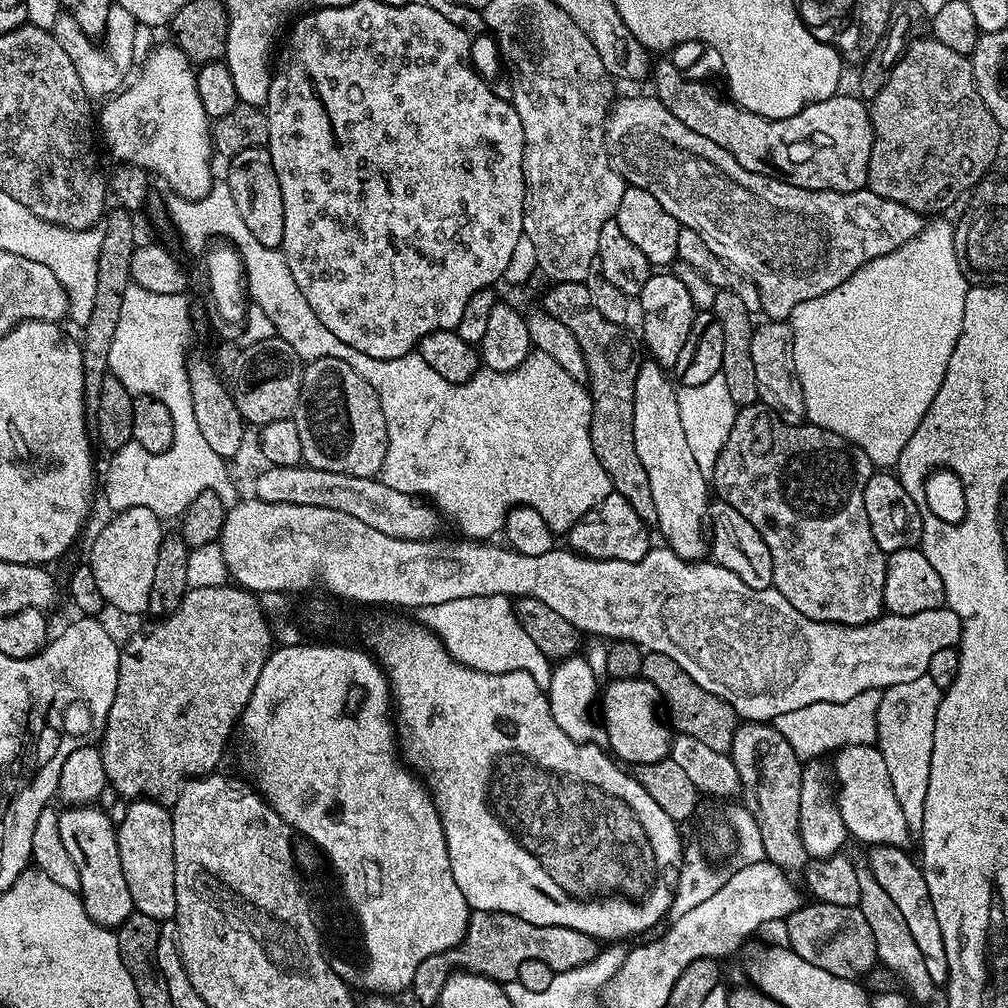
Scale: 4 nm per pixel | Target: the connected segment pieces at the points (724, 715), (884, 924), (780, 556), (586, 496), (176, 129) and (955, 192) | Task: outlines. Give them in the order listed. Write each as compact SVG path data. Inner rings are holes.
M645 651L640 676L658 690L667 719L679 735L698 738L698 742L710 746L710 750L728 752L731 749L732 736L738 727L738 717L730 702L718 698L718 694L702 691L682 670L682 666L678 666L674 658L666 658L666 654Z
M867 870L858 871L858 886L860 887L858 906L862 910L862 915L866 918L870 930L874 930L877 961L881 965L884 963L894 975L901 978L909 997L912 997L915 992L938 992L938 985L926 971L926 958L922 954L922 950L918 950L918 945L915 944L898 906L894 906L890 894L886 894L883 886Z
M763 404L743 405L737 411L734 418L734 426L730 430L730 438L726 438L726 446L722 446L722 454L718 454L718 462L714 466L710 477L711 487L719 499L729 503L739 514L747 519L758 530L762 540L769 547L773 558L773 580L772 587L802 614L811 620L817 620L823 624L869 624L871 620L877 620L885 611L884 606L884 583L886 582L886 570L888 569L888 556L874 542L874 530L870 530L870 518L866 518L866 482L870 482L874 471L874 465L870 457L858 446L851 444L846 438L834 434L817 424L783 424L777 418L776 413Z
M337 341L336 355L342 362L354 366L354 370L358 370L358 374L362 374L362 378L366 378L366 382L370 382L370 386L374 386L374 390L382 402L382 414L386 418L386 434L388 435L388 449L382 469L384 484L390 486L390 490L402 490L402 494L427 498L445 517L453 516L456 519L457 526L464 531L461 533L476 534L472 532L496 531L499 533L503 529L508 512L512 508L524 505L538 510L554 533L564 534L568 529L573 528L583 516L589 515L597 504L601 504L612 493L612 483L606 470L602 470L602 462L598 462L598 458L594 454L594 446L590 438L593 402L589 389L562 370L558 362L550 358L548 354L537 350L533 351L526 358L526 362L522 362L522 366L509 372L479 370L465 384L455 384L442 378L417 354L409 354L402 358L390 358L389 360L370 358L370 354L362 354L362 350L354 350L354 346L346 346L346 342Z
M175 42L167 43L157 43L139 69L140 77L111 97L101 112L99 109L98 132L104 135L116 162L147 168L160 175L175 195L201 200L214 183L210 118L200 97L193 61Z
M931 38L914 40L904 49L886 86L878 90L878 98L870 101L870 111L874 142L870 150L867 191L921 214L934 211L943 200L952 200L963 192L964 195L971 193L991 173L988 171L1000 152L1002 130L998 122L994 122L994 114L986 110L982 94L978 94L971 59Z

